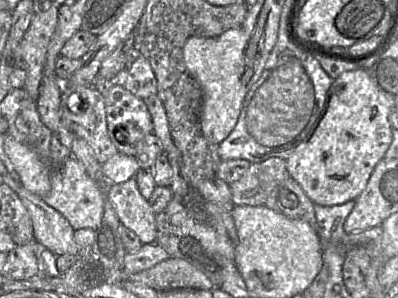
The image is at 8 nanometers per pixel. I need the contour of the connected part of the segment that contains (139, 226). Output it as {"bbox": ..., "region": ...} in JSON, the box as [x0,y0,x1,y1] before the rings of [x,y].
{"bbox":[107,177,156,244],"region":[[[134,177],[123,183],[113,183],[107,192],[107,198],[120,224],[133,231],[142,244],[156,243],[156,214],[140,193]]]}

